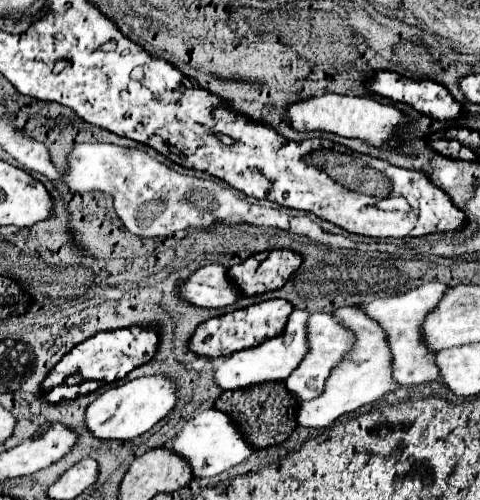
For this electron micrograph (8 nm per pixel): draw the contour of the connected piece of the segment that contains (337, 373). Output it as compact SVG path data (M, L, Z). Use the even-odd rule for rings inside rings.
M341 307L335 311L335 315L345 327L355 333L357 343L353 347L353 353L347 355L347 359L343 359L329 375L323 395L301 403L297 413L297 423L301 427L329 427L343 413L355 411L357 403L375 403L387 393L393 393L401 387L399 383L393 383L393 359L389 359L389 345L385 343L385 331L381 331L381 325L373 323L373 319L369 319L369 315L365 315L365 311L359 307Z

